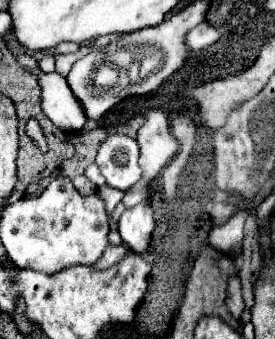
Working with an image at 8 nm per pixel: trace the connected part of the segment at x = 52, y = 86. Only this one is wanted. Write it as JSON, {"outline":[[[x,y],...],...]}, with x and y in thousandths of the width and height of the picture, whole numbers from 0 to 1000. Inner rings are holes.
{"outline":[[[73,147],[58,177],[109,206],[124,224],[138,224],[153,254],[153,324],[189,354],[196,372],[211,372],[233,389],[284,389],[313,366],[313,342],[298,330],[298,313],[262,283],[262,265],[247,260],[247,242],[218,218],[167,218],[145,206],[138,183]]]}

